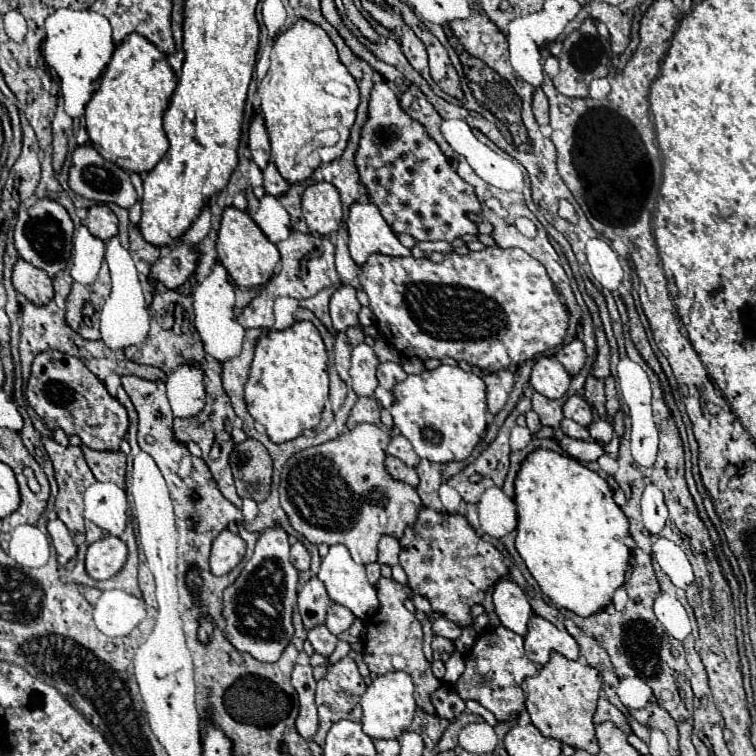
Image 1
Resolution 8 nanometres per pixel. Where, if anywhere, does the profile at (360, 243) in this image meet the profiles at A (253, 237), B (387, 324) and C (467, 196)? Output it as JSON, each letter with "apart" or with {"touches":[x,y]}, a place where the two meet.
{"A":"apart","B":{"touches":[385,255]},"C":{"touches":[384,218]}}

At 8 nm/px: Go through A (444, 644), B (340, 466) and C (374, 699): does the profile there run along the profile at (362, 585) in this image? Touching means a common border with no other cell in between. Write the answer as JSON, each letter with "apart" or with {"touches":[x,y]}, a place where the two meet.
{"A":"apart","B":{"touches":[349,553]},"C":"apart"}

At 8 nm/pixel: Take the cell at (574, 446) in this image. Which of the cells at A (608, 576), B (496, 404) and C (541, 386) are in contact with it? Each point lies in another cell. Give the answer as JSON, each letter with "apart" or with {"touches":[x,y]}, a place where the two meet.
{"A":{"touches":[573,458]},"B":"apart","C":"apart"}

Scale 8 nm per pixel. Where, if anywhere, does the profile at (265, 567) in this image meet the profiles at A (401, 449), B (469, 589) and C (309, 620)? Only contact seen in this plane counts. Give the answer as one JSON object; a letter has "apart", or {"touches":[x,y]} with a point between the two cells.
{"A":"apart","B":"apart","C":{"touches":[297,597]}}

